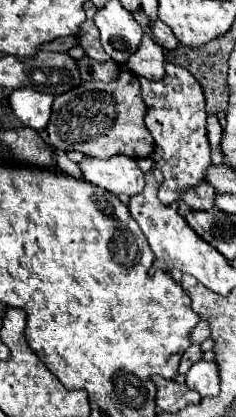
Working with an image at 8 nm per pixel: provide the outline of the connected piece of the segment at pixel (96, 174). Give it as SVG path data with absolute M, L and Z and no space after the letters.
M114 155L110 159L84 157L78 167L86 181L100 185L114 195L132 197L144 189L144 173L136 165L136 159L128 155Z

